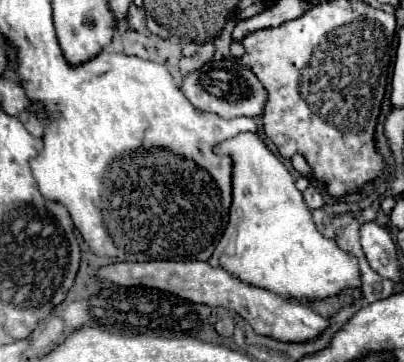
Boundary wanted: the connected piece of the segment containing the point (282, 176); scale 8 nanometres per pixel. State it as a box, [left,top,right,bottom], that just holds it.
[209,132,359,302]

